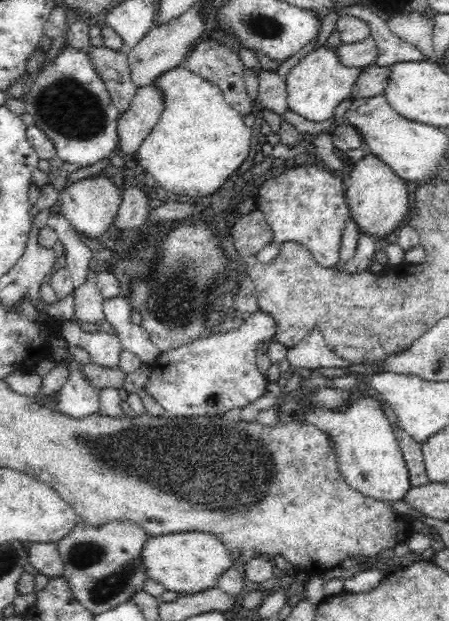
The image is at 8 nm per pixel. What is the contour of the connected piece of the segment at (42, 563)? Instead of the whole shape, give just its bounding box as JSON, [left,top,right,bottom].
[26,543,64,578]

